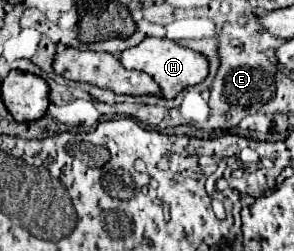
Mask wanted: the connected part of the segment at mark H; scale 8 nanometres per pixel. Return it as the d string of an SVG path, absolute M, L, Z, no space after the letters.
M155 37L143 39L139 45L121 53L121 63L127 69L137 69L137 71L149 73L159 83L161 95L165 99L175 99L185 87L197 85L209 75L209 59L205 55L201 55L199 51L187 49L171 39L155 39Z

